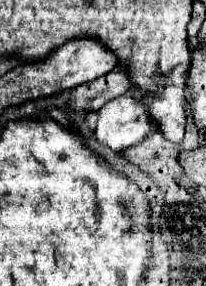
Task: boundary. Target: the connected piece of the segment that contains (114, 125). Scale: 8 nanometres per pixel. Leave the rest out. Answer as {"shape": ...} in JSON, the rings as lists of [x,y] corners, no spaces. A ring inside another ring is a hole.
{"shape":[[[120,95],[116,99],[112,99],[110,103],[106,103],[100,111],[98,111],[98,123],[96,123],[96,131],[94,137],[104,145],[110,147],[114,153],[124,153],[128,147],[138,145],[154,127],[150,127],[150,123],[146,123],[146,105],[144,103],[134,103],[134,99],[130,99],[130,95]]]}

